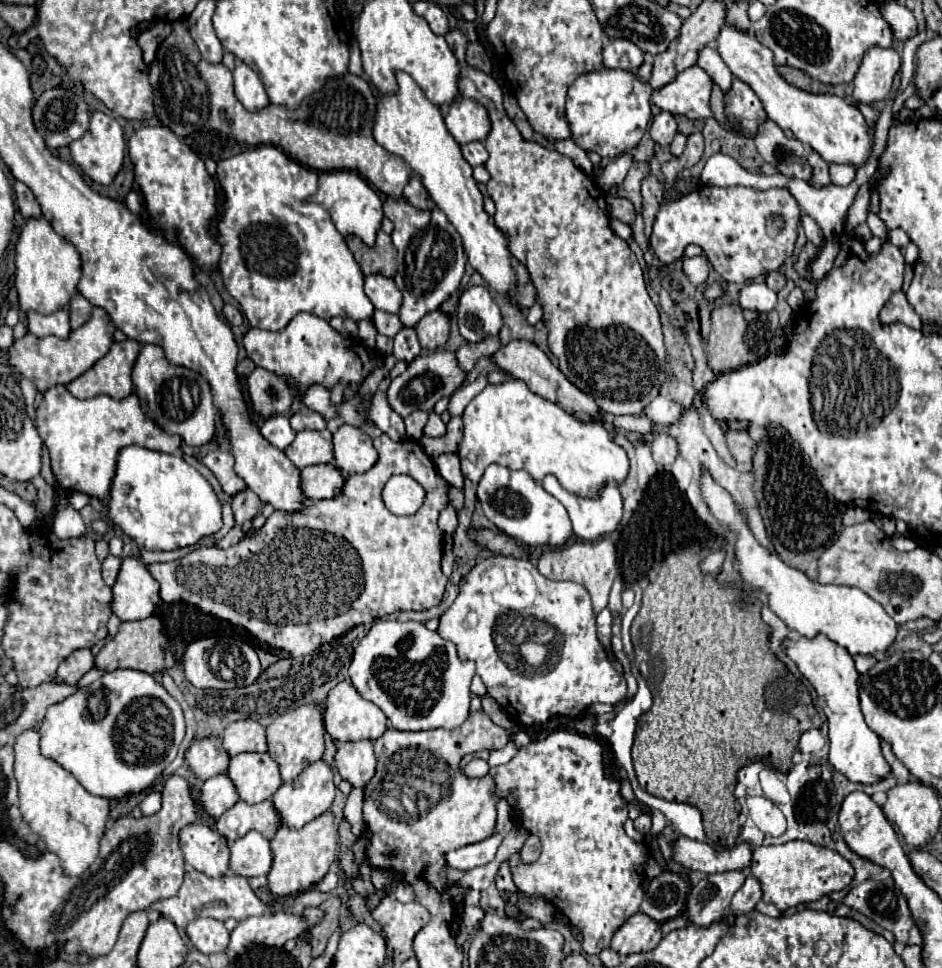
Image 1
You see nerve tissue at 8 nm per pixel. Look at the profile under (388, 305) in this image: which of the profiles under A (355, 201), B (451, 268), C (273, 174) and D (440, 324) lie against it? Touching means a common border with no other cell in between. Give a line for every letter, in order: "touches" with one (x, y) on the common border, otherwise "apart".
A: apart
B: touches (401, 293)
C: touches (367, 295)
D: apart

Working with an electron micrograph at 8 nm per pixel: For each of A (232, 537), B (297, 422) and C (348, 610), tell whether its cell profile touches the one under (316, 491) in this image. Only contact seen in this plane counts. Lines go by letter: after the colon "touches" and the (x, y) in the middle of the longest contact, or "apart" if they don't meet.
A: apart
B: apart
C: touches (332, 497)

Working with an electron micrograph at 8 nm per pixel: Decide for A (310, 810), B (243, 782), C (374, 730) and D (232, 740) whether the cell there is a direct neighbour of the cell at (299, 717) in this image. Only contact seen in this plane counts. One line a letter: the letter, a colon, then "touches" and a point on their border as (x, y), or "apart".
A: touches (301, 770)
B: touches (278, 764)
C: touches (323, 714)
D: touches (267, 739)

